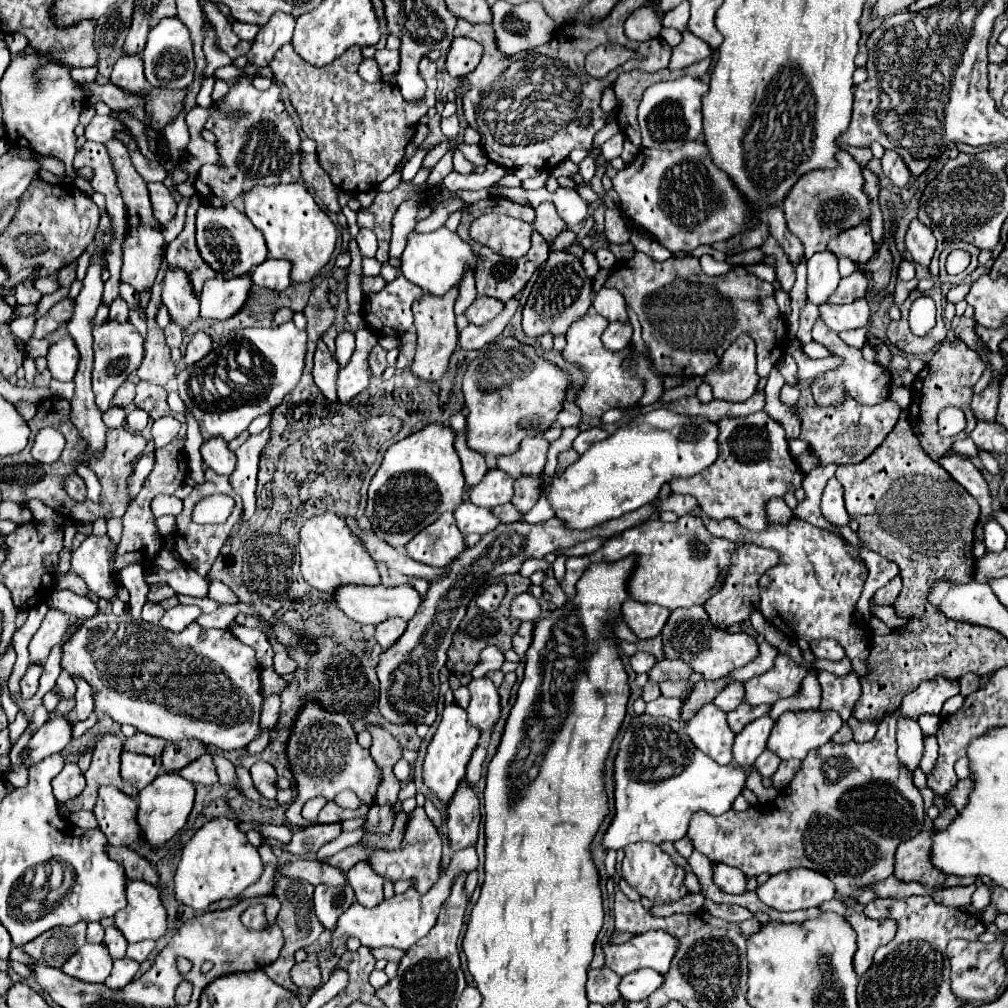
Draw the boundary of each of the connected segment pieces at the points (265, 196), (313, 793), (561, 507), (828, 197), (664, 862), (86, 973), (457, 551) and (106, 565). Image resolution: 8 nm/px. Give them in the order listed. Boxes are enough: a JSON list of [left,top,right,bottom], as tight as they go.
[[244,183,338,283],[286,699,382,827],[548,409,718,529],[784,151,872,331],[622,843,690,903],[62,943,112,983],[406,511,468,567],[72,535,116,601]]

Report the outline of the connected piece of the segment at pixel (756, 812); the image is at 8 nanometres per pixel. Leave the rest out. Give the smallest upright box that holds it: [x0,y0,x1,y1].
[688,679,960,899]

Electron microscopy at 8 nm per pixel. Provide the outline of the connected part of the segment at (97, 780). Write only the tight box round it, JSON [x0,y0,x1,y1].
[76,735,138,809]

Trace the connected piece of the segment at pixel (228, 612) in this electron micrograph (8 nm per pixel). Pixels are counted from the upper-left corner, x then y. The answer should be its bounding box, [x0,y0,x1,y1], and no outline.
[196,603,244,629]

